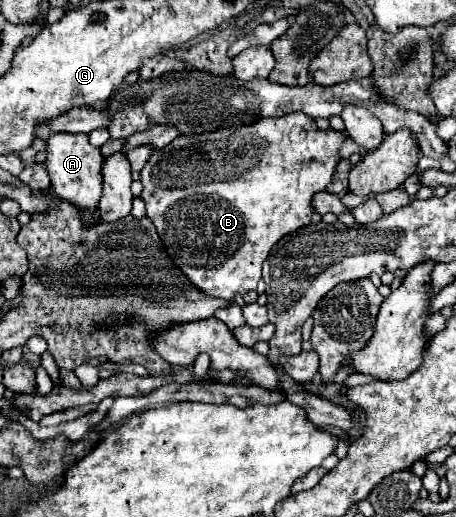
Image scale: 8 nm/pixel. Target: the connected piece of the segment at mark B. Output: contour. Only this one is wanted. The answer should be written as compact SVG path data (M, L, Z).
M286 114L250 126L178 136L162 150L152 152L140 170L140 182L144 186L140 198L146 204L148 218L156 226L166 252L194 288L206 296L232 302L236 294L244 296L256 290L262 264L270 250L286 234L310 224L314 214L310 200L314 192L326 190L332 182L342 142L344 132L332 128L318 130L316 122L304 114Z

